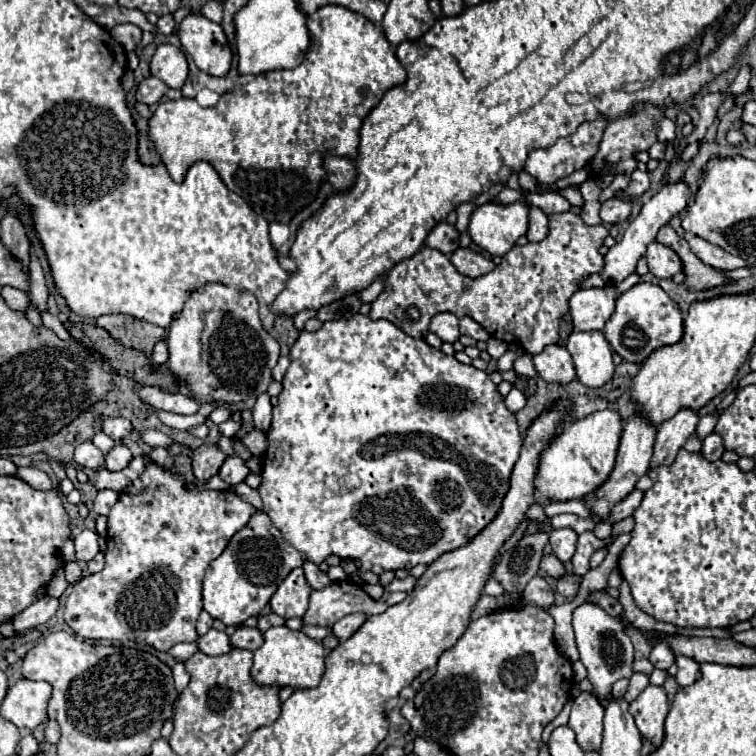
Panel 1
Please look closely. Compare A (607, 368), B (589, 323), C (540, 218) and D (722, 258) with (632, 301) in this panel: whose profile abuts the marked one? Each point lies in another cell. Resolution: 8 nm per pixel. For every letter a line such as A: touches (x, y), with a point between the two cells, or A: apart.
A: touches (608, 344)
B: touches (613, 312)
C: apart
D: apart

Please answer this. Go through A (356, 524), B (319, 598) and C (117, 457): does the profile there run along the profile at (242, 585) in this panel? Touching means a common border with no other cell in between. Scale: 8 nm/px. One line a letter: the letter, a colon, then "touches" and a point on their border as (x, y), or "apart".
A: touches (283, 535)
B: apart
C: apart

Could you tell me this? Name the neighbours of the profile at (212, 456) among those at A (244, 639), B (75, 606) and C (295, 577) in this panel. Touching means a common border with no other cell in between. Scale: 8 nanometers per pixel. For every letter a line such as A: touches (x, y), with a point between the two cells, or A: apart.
A: apart
B: touches (193, 471)
C: apart

